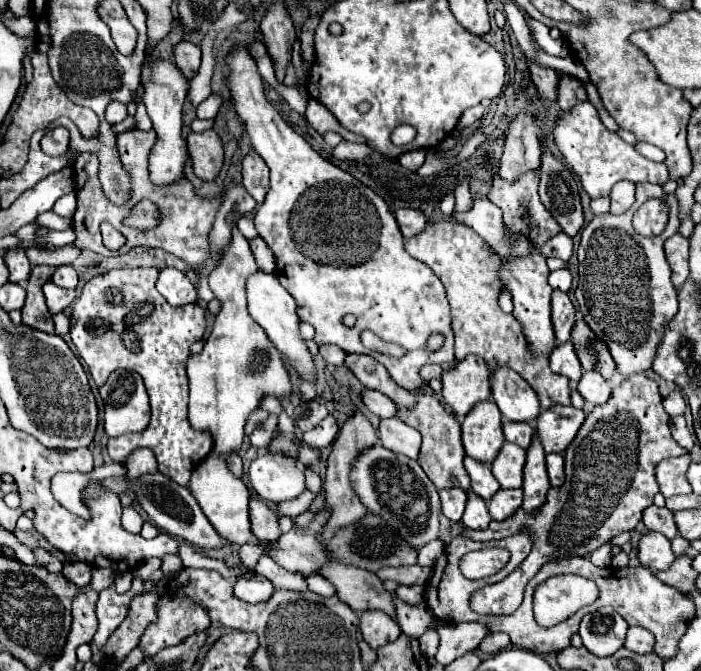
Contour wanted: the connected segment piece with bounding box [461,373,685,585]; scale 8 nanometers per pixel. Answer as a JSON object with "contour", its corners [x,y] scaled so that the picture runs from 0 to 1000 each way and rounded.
{"contour":[[[917,556],[892,562],[874,580],[869,598],[837,618],[835,630],[809,666],[806,723],[786,729],[769,762],[755,768],[742,756],[732,770],[720,776],[702,775],[693,791],[662,787],[658,796],[693,808],[755,788],[760,824],[735,848],[738,866],[749,872],[749,866],[755,866],[775,839],[820,827],[837,830],[872,800],[889,791],[903,791],[914,776],[917,762],[932,750],[932,738],[940,732],[934,714],[937,690],[974,675],[977,669],[957,651],[954,618],[946,610],[946,592],[937,571]]]}

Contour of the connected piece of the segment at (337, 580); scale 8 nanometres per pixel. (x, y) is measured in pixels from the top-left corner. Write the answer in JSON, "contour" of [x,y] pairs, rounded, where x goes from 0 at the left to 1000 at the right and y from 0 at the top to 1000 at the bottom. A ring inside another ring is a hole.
{"contour":[[[464,842],[464,854],[458,857],[481,875],[481,890],[504,911],[541,908],[566,925],[561,887],[535,854],[521,854],[518,848],[504,848],[498,842]]]}

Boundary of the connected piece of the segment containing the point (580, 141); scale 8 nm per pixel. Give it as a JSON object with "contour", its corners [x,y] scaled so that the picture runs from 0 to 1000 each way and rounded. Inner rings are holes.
{"contour":[[[840,151],[823,156],[823,162],[812,168],[800,168],[792,189],[792,213],[797,225],[803,228],[806,240],[829,264],[832,282],[840,288],[843,297],[869,291],[872,279],[889,267],[903,270],[903,273],[929,270],[929,273],[943,273],[943,276],[954,267],[954,255],[949,243],[926,240],[903,216],[894,216],[883,201],[866,195],[866,189],[854,177],[852,162]]]}

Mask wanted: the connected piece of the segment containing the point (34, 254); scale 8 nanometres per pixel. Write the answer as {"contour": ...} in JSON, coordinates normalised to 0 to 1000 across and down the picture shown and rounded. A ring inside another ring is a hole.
{"contour":[[[93,365],[93,368],[78,368],[78,371],[41,371],[39,383],[44,395],[73,395],[73,398],[87,398],[87,395],[101,395],[113,383],[113,371],[107,365]]]}

